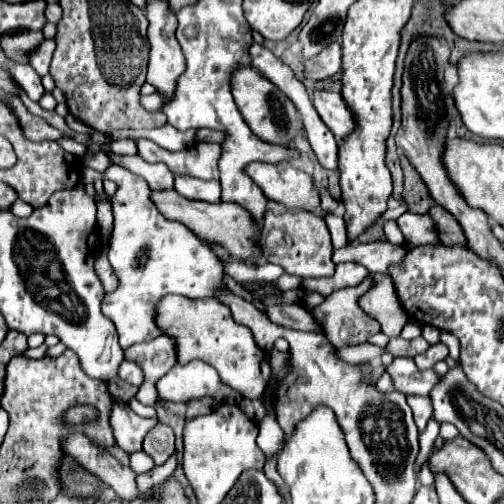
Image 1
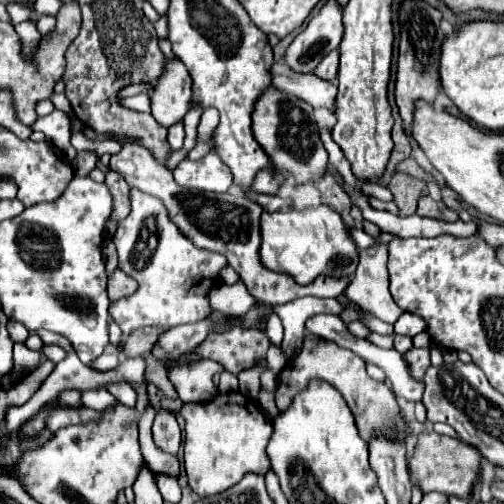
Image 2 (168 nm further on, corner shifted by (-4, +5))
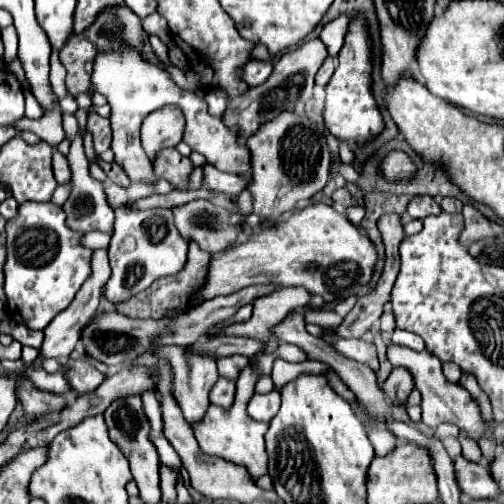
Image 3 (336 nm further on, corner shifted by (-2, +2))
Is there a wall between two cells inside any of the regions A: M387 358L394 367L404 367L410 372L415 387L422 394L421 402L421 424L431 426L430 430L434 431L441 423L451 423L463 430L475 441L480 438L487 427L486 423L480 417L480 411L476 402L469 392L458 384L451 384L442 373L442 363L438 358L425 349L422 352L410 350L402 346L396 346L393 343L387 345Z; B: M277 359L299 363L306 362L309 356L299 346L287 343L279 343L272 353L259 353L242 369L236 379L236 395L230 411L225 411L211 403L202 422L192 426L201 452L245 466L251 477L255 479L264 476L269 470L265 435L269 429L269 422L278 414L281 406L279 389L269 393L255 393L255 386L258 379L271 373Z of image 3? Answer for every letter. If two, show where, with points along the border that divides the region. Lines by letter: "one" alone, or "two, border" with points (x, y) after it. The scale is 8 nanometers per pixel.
A: one
B: two, border (255, 393), (246, 403), (246, 412), (252, 418), (268, 423)

